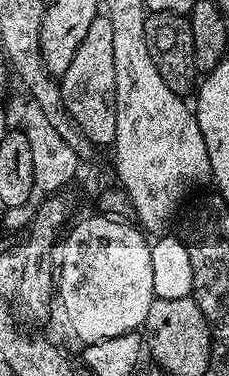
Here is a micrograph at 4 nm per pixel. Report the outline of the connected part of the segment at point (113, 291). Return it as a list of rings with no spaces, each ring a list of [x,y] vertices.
[[[100,215],[75,225],[59,249],[59,305],[61,301],[74,335],[82,343],[92,343],[140,330],[155,293],[155,258],[146,234]]]

